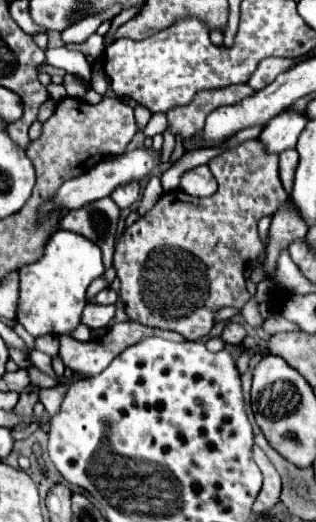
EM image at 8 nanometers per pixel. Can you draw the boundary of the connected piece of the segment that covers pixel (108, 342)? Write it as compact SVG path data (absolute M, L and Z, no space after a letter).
M124 321L124 323L114 323L104 337L100 339L92 339L92 341L78 341L74 339L72 335L62 335L60 337L60 357L64 361L64 365L68 365L72 371L82 371L84 375L96 375L100 371L104 371L110 361L120 355L126 347L138 343L140 339L144 337L150 337L150 335L156 335L156 337L164 337L164 339L170 339L170 341L184 341L184 337L176 331L164 331L164 329L154 329L154 327L147 327L146 325L140 325L136 321Z

